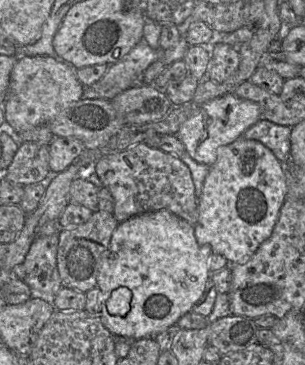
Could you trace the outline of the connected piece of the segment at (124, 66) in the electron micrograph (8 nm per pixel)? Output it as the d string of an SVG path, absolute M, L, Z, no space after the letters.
M142 38L119 62L109 66L105 75L96 83L91 86L84 87L82 99L107 99L111 100L115 96L119 95L123 91L135 85L147 85L142 84L142 73L149 67L150 64L154 63L162 57L164 50L158 48L153 49L148 43Z

